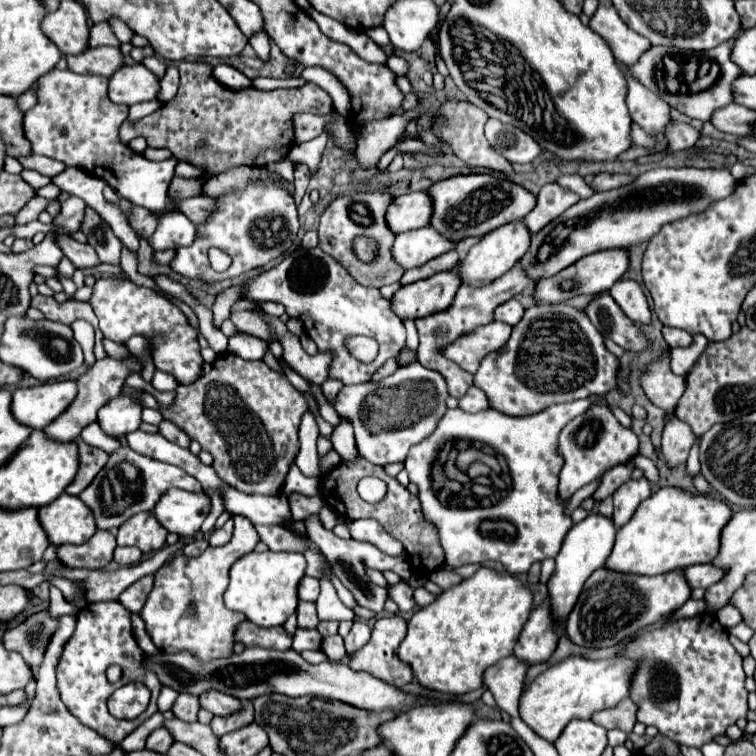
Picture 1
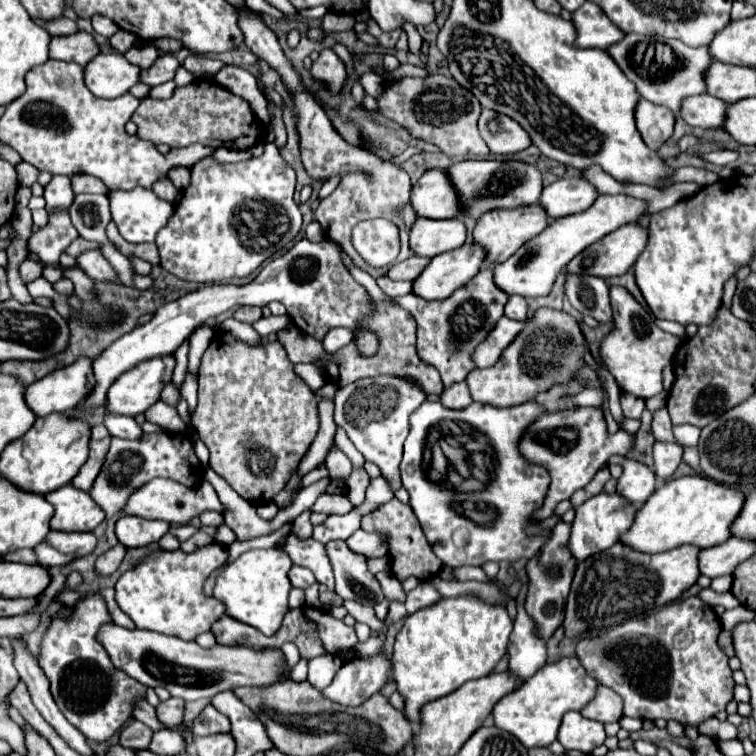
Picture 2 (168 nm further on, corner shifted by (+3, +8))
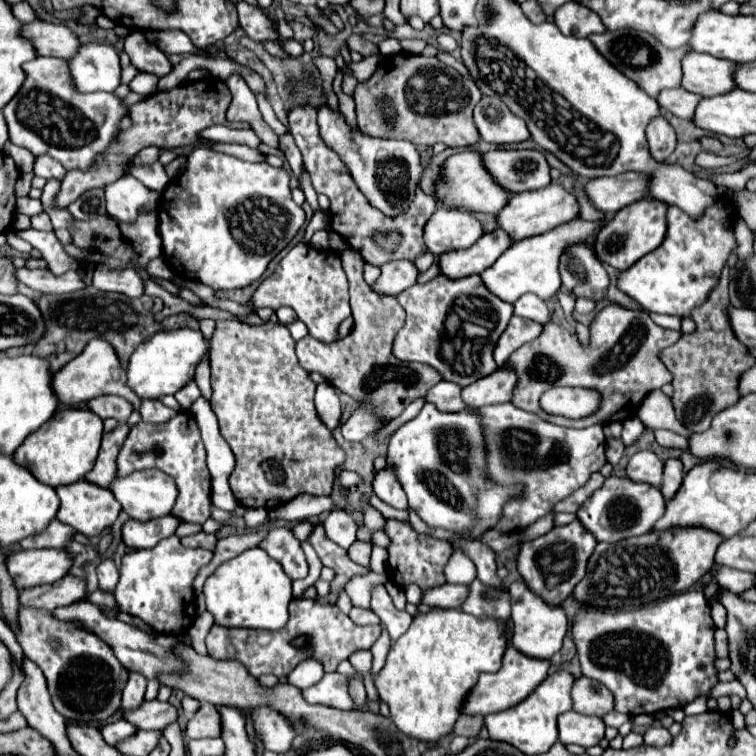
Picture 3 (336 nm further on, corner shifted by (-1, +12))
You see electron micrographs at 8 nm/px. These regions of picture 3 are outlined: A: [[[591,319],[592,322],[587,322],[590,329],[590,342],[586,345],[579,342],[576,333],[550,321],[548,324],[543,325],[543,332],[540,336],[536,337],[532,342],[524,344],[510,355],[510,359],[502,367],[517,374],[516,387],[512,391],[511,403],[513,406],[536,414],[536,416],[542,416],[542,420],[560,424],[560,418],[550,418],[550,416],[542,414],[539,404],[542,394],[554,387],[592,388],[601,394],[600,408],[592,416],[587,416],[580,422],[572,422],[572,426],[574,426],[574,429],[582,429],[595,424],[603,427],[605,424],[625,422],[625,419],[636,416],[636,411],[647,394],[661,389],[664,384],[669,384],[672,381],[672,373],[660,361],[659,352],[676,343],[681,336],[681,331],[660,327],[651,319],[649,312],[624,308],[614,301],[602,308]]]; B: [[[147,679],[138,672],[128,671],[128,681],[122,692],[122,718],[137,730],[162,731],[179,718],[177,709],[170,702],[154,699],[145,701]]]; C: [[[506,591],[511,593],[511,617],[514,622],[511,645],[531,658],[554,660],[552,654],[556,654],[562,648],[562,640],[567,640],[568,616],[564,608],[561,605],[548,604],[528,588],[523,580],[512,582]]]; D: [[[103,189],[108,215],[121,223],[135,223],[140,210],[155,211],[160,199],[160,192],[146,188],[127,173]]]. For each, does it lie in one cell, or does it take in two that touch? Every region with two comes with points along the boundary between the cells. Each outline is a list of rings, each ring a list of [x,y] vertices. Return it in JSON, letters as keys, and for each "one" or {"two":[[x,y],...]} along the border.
{"A":"one","B":{"two":[[145,701],[137,707],[121,708]]},"C":"one","D":"one"}

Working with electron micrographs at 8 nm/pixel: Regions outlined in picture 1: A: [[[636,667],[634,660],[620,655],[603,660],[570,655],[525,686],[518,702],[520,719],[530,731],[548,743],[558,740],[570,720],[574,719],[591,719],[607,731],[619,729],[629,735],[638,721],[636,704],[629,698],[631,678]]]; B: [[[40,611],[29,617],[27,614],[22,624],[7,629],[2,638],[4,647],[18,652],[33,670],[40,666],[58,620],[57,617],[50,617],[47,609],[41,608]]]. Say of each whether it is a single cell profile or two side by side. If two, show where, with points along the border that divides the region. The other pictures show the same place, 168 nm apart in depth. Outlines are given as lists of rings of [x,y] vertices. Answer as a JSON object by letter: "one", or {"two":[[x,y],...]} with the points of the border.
{"A":{"two":[[628,697],[623,697],[612,706],[595,712],[589,718]]},"B":"one"}

